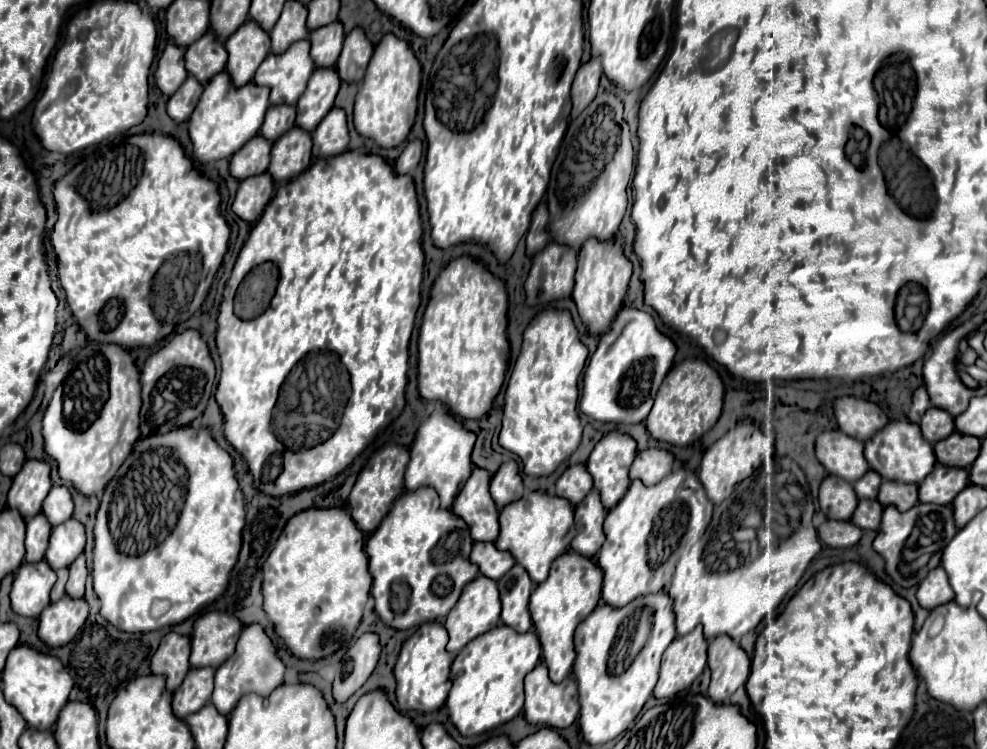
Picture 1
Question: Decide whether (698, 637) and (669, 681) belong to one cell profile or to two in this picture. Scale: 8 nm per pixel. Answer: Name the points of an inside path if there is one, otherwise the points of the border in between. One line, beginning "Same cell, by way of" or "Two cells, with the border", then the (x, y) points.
Same cell, by way of (677, 665)

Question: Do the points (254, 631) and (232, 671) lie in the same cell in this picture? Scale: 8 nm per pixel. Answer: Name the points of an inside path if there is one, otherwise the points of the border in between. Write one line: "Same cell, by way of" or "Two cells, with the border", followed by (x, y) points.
Same cell, by way of (251, 655)

